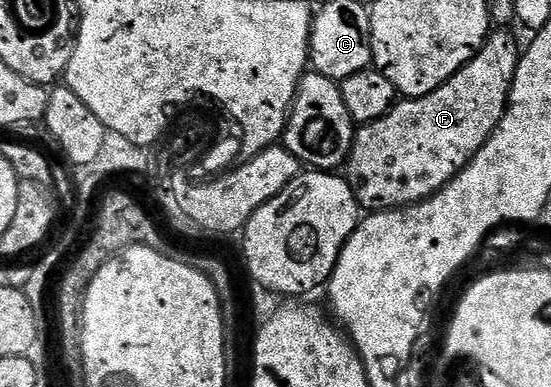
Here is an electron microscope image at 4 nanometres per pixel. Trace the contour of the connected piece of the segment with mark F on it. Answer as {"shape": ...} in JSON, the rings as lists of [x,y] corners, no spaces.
{"shape":[[[507,30],[492,31],[479,53],[437,90],[424,96],[400,99],[384,116],[362,125],[355,133],[345,165],[345,179],[351,185],[360,209],[372,213],[386,212],[388,208],[405,208],[441,191],[495,133],[507,109],[507,99],[511,97],[511,83],[520,55],[520,45],[515,45]]]}

